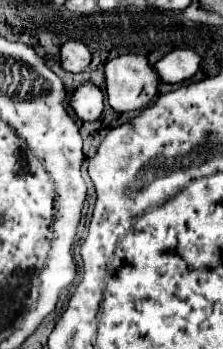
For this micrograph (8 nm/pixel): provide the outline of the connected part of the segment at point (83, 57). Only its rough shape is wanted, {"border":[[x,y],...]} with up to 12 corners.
{"border":[[80,41],[60,47],[60,63],[80,73],[90,63],[90,51]]}

